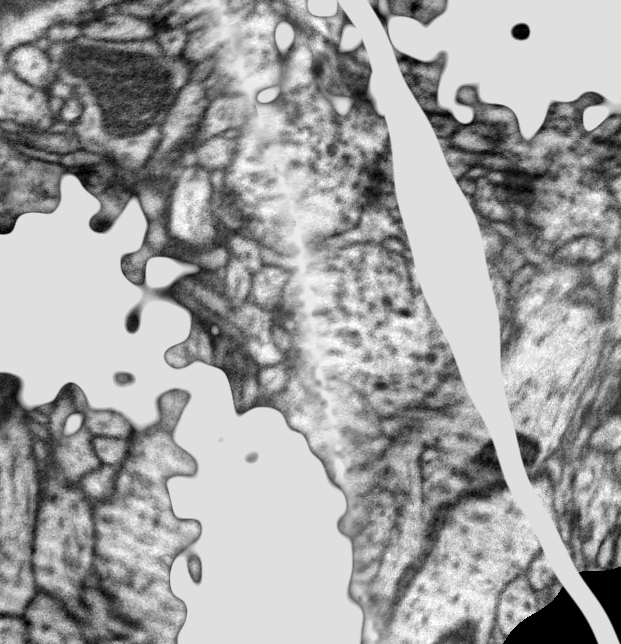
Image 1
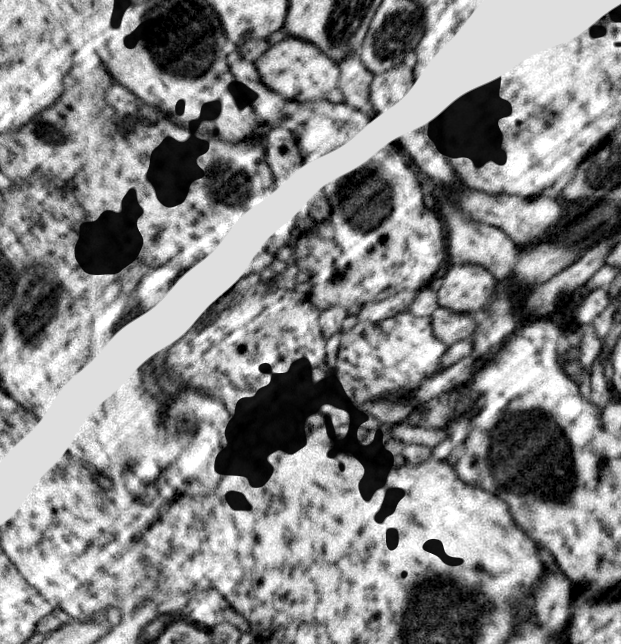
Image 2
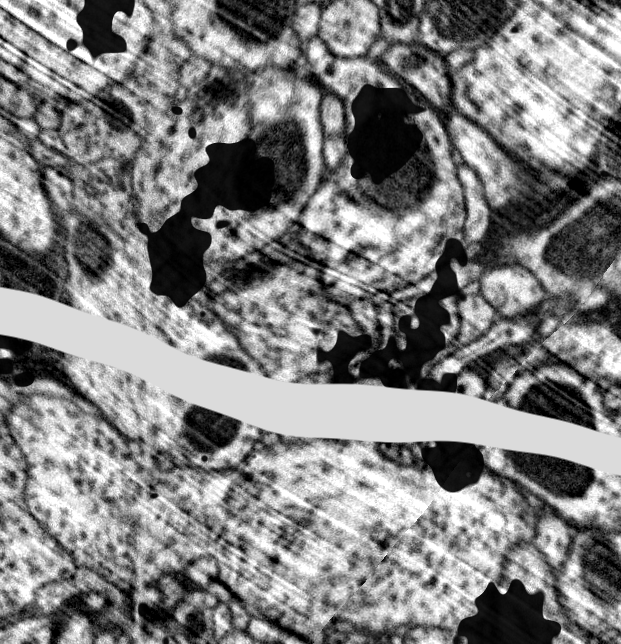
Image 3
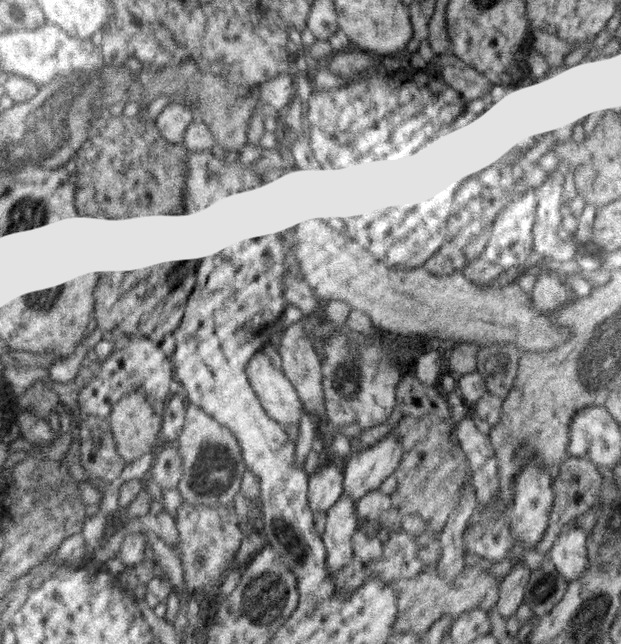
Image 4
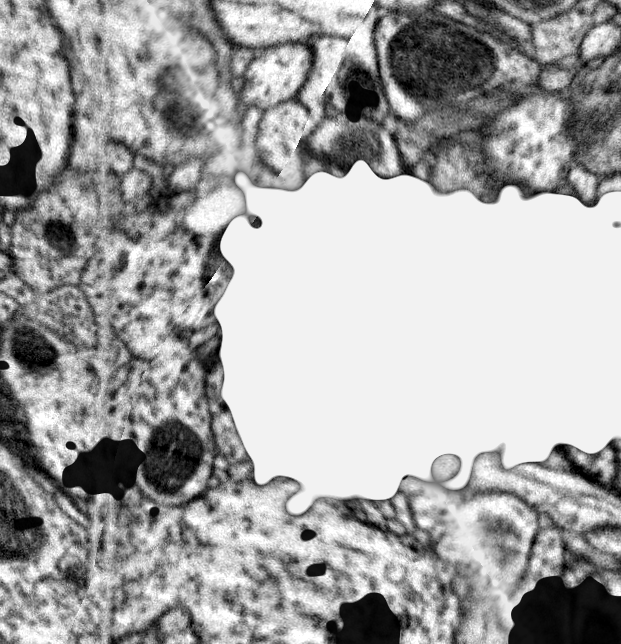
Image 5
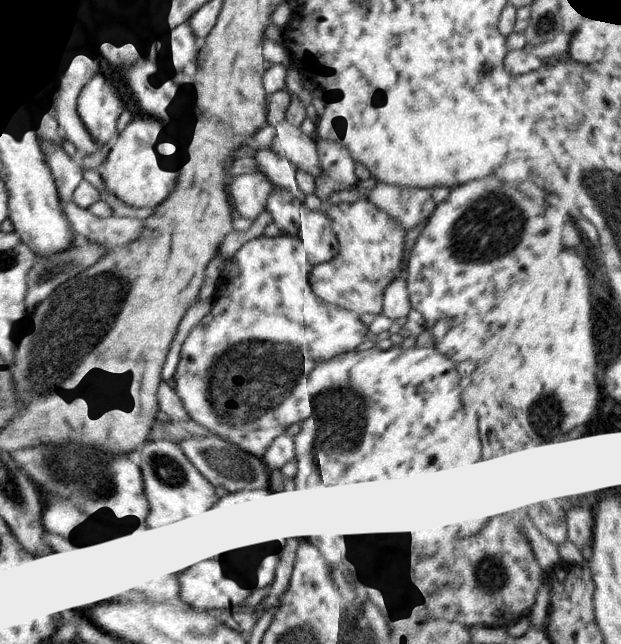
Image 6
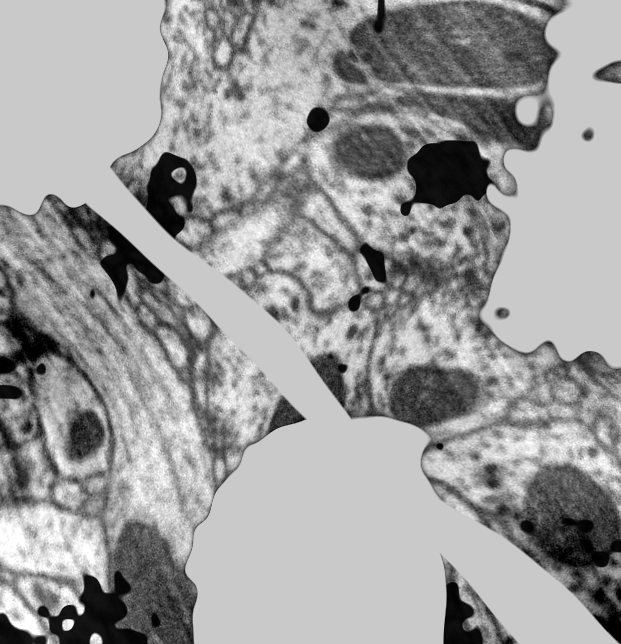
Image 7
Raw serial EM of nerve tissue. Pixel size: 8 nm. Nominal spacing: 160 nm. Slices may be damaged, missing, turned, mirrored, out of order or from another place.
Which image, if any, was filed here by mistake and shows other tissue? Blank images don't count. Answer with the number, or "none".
4

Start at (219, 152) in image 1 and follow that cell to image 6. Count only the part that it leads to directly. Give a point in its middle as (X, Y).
(248, 192)

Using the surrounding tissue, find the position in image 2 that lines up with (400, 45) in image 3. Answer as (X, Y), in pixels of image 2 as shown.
(353, 79)

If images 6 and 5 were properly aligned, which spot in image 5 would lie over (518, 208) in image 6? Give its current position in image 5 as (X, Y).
(149, 472)

